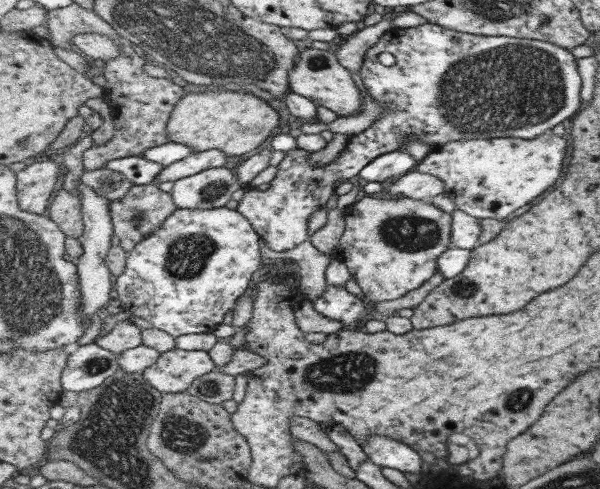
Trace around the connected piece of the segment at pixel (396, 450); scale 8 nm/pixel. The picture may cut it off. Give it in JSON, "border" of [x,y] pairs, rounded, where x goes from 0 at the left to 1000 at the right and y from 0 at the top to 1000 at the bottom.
{"border":[[[617,890],[602,916],[612,935],[633,955],[652,955],[672,967],[707,967],[707,943],[692,918],[673,904],[640,890]]]}

